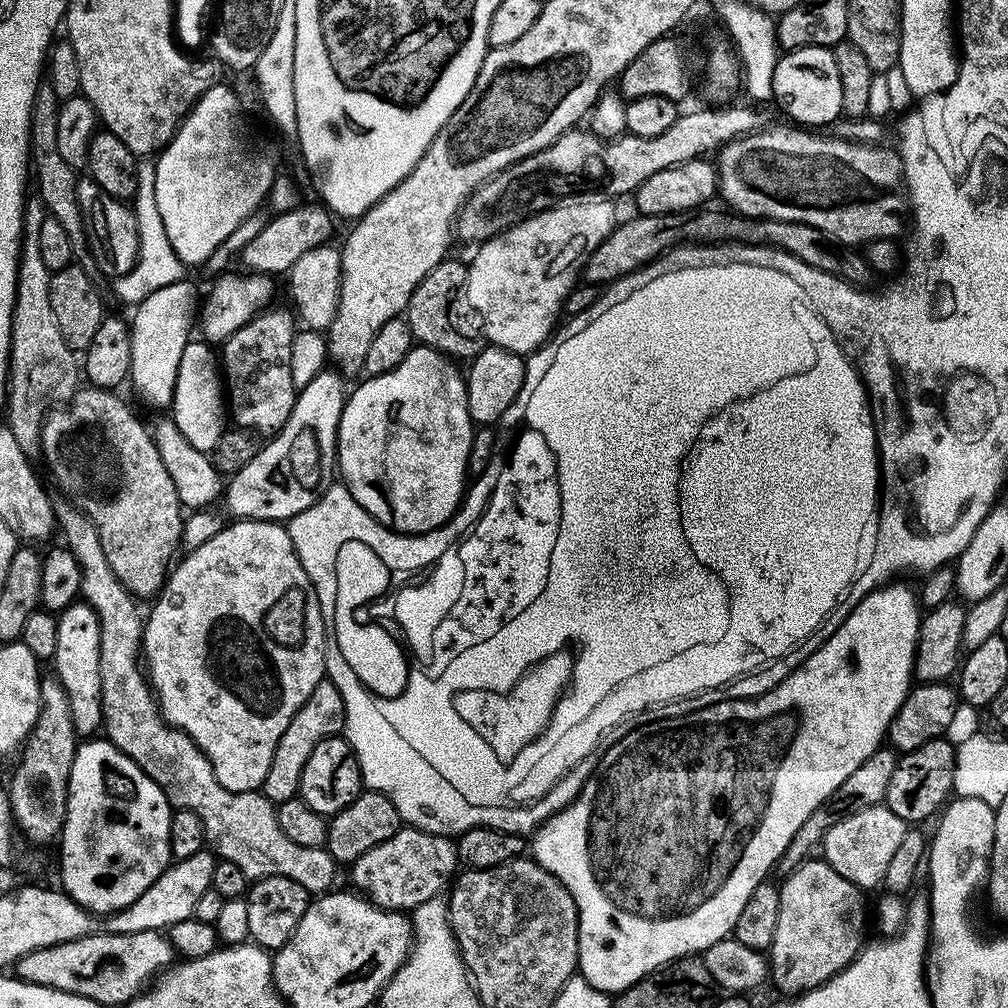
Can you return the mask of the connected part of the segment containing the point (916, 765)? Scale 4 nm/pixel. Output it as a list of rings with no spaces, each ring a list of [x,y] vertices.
[[[941,738],[926,742],[926,746],[918,746],[918,750],[913,752],[903,753],[897,759],[886,790],[886,807],[912,826],[919,825],[919,820],[930,819],[932,815],[933,819],[953,795],[956,750],[957,745]]]

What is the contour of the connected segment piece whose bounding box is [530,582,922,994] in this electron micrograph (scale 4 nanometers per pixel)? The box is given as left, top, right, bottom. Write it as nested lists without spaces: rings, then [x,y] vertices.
[[[889,582],[877,588],[862,602],[858,602],[858,606],[854,606],[854,610],[842,622],[842,626],[838,626],[838,630],[834,630],[834,634],[830,634],[830,638],[826,638],[826,642],[822,646],[818,646],[818,650],[814,650],[814,654],[810,654],[810,658],[806,658],[806,662],[799,664],[781,684],[774,686],[766,694],[746,700],[719,700],[716,704],[699,708],[696,712],[691,712],[685,716],[668,716],[665,720],[654,720],[652,723],[646,723],[630,730],[620,741],[614,742],[605,751],[604,756],[600,759],[599,766],[597,766],[595,772],[592,773],[592,776],[586,782],[586,786],[582,786],[578,798],[574,798],[574,802],[570,806],[563,808],[561,812],[555,812],[546,823],[541,824],[536,829],[530,840],[531,859],[541,864],[550,874],[554,874],[554,878],[558,878],[558,882],[562,882],[562,886],[566,886],[566,890],[570,890],[570,894],[574,898],[574,906],[576,907],[578,922],[580,923],[578,926],[578,946],[580,947],[578,972],[590,986],[594,986],[600,992],[609,994],[625,992],[630,986],[634,986],[644,979],[645,976],[653,975],[657,970],[663,969],[669,962],[693,954],[702,954],[710,946],[714,946],[720,940],[725,939],[731,933],[732,927],[738,922],[738,914],[742,914],[742,906],[746,906],[750,894],[754,894],[754,886],[765,883],[769,879],[768,871],[771,868],[775,869],[779,865],[786,846],[790,846],[794,834],[798,834],[798,826],[802,826],[802,822],[806,822],[806,818],[810,818],[810,814],[814,814],[814,810],[818,810],[821,804],[833,799],[836,796],[838,786],[842,786],[842,782],[846,782],[846,778],[850,778],[850,774],[854,774],[854,770],[858,770],[858,766],[862,766],[862,762],[866,762],[866,758],[870,758],[870,754],[874,754],[882,747],[886,740],[890,722],[894,718],[894,714],[898,714],[898,706],[902,706],[902,702],[908,696],[908,689],[913,687],[914,684],[912,667],[916,657],[916,643],[918,642],[922,619],[922,609],[917,593],[913,589],[911,592],[906,585],[900,583]]]

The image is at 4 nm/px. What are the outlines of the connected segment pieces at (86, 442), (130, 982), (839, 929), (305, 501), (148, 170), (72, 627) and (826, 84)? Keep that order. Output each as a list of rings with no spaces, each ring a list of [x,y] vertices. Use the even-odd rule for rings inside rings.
[[[84,386],[77,390],[72,395],[71,400],[67,401],[63,406],[53,407],[48,415],[44,417],[44,425],[40,431],[38,452],[39,455],[44,455],[44,464],[48,467],[48,472],[52,475],[53,482],[64,491],[61,493],[67,494],[77,508],[83,508],[84,513],[94,522],[94,526],[98,530],[98,538],[102,542],[102,550],[106,550],[106,562],[110,562],[110,570],[114,570],[118,582],[122,582],[122,586],[127,592],[132,593],[133,597],[149,596],[149,598],[155,598],[160,595],[164,581],[168,579],[170,565],[173,563],[172,555],[175,554],[176,544],[178,548],[184,534],[186,516],[182,511],[178,490],[170,478],[170,470],[166,470],[166,466],[162,466],[162,454],[158,454],[158,446],[152,441],[151,431],[146,427],[146,424],[144,428],[143,422],[132,413],[131,406],[122,397],[116,395],[120,394],[106,388]]]
[[[102,931],[95,936],[46,946],[26,954],[14,965],[14,972],[25,984],[37,984],[59,992],[69,992],[101,1006],[122,1006],[149,987],[150,981],[172,967],[172,943],[163,931],[110,934]]]
[[[823,858],[805,860],[783,879],[784,884],[779,885],[778,930],[774,930],[770,949],[770,980],[784,992],[780,994],[799,994],[838,975],[865,946],[865,893]]]
[[[325,370],[320,372],[314,378],[310,378],[310,382],[306,382],[304,388],[299,389],[296,394],[296,401],[294,402],[294,410],[290,414],[290,418],[286,418],[286,422],[280,427],[279,432],[271,437],[272,440],[268,445],[257,447],[254,458],[250,458],[250,462],[246,462],[246,466],[242,466],[242,470],[238,470],[227,481],[226,487],[222,492],[222,501],[228,507],[229,517],[243,518],[246,520],[274,520],[277,522],[287,522],[292,517],[297,516],[302,510],[306,510],[310,506],[314,506],[314,502],[325,492],[333,483],[334,473],[338,468],[338,457],[336,455],[336,435],[340,429],[340,419],[342,418],[342,410],[344,409],[344,402],[346,399],[346,388],[344,392],[345,377],[336,370]]]
[[[144,158],[136,166],[136,195],[134,197],[134,211],[140,249],[136,265],[124,276],[115,277],[116,296],[125,300],[129,306],[137,306],[144,298],[156,290],[178,283],[185,279],[186,265],[178,258],[170,238],[166,234],[166,226],[162,226],[162,214],[158,214],[158,198],[154,198],[154,182],[156,181],[156,166],[151,159]]]
[[[73,602],[59,613],[56,621],[58,626],[58,646],[54,657],[54,675],[66,690],[72,721],[77,733],[88,738],[99,733],[102,728],[102,678],[98,674],[98,646],[100,645],[100,627],[98,618],[89,604]]]
[[[806,46],[785,51],[774,66],[772,100],[792,119],[789,121],[797,125],[809,126],[814,130],[819,129],[819,124],[835,125],[842,116],[842,82],[838,79],[838,62],[834,58],[832,48]]]

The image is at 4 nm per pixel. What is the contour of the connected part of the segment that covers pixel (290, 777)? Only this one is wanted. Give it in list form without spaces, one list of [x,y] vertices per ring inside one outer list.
[[[327,678],[320,680],[318,686],[310,693],[310,698],[302,702],[298,714],[290,718],[290,726],[286,726],[286,734],[278,738],[278,746],[274,749],[274,762],[270,762],[270,770],[266,773],[262,795],[271,804],[279,806],[282,802],[290,802],[300,795],[302,770],[310,759],[310,754],[318,742],[331,736],[338,736],[344,730],[344,703],[338,686]]]

